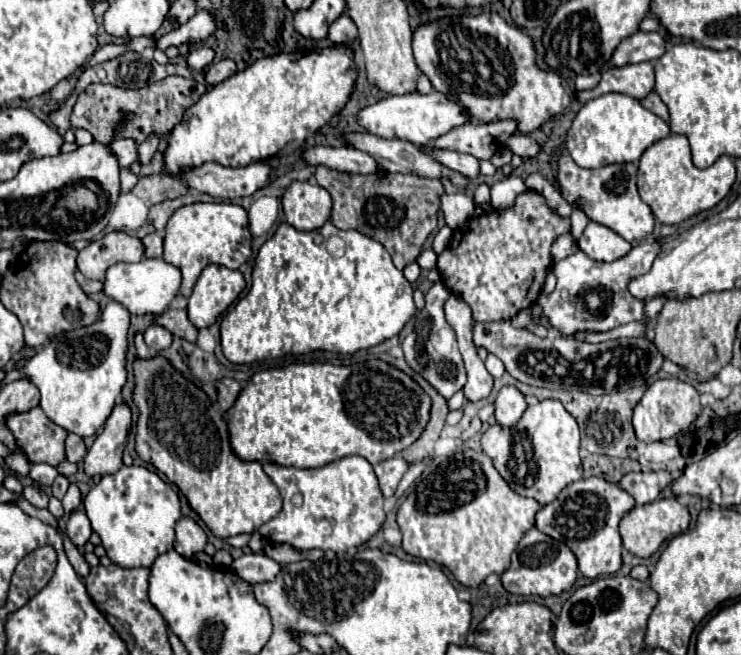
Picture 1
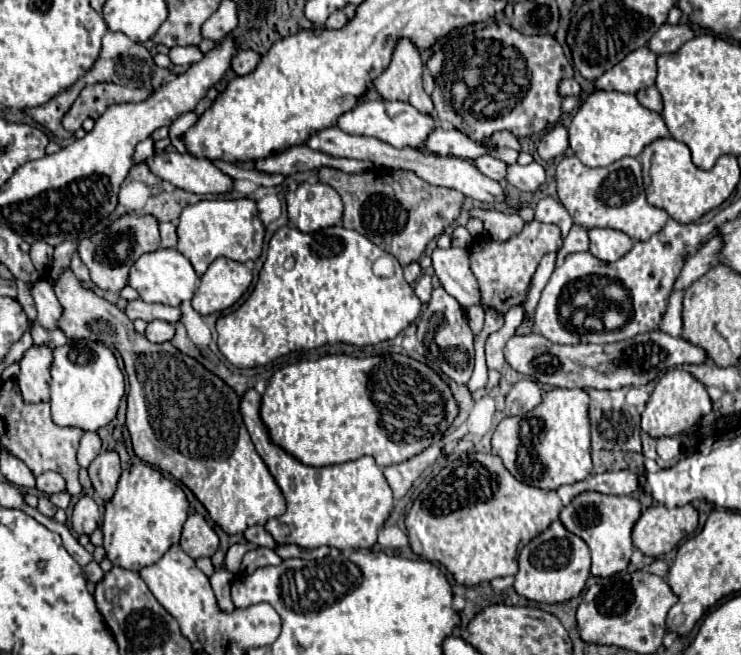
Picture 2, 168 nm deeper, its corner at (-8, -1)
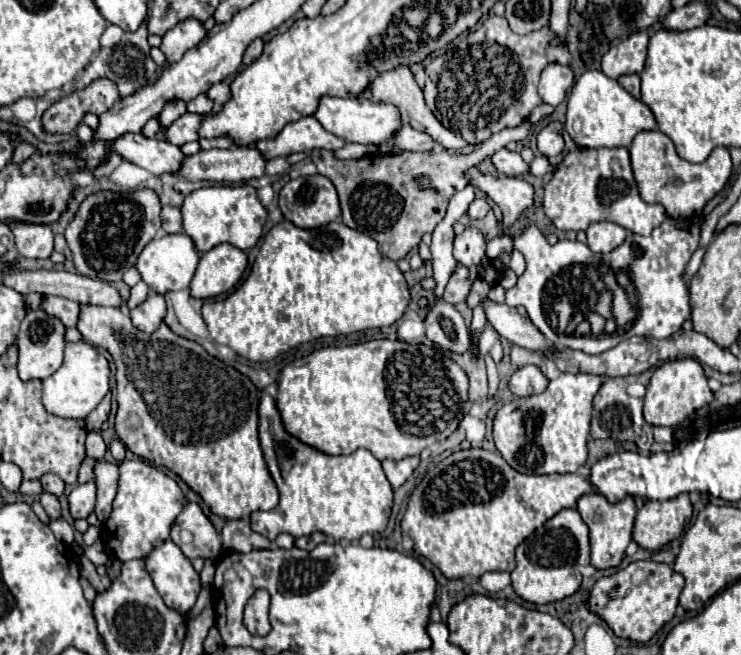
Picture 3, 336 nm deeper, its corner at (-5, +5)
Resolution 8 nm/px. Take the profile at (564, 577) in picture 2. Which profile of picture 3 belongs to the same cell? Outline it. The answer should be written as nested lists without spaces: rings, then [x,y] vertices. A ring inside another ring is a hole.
[[[561,510],[517,546],[517,566],[511,572],[513,590],[527,602],[549,604],[571,596],[581,586],[579,568],[589,564],[589,530],[577,510]]]

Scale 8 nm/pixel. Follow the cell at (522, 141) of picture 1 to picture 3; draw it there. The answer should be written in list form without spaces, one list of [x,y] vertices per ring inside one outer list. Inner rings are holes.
[[[549,122],[537,134],[537,148],[547,158],[559,156],[563,150],[563,126],[559,122]]]

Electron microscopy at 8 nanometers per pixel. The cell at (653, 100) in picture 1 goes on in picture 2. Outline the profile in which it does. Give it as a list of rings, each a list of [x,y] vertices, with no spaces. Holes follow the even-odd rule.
[[[654,86],[646,88],[644,92],[640,90],[640,92],[636,94],[636,98],[638,98],[638,102],[640,102],[644,108],[648,108],[648,110],[652,110],[652,112],[660,112],[660,110],[662,110],[662,98],[660,98],[660,94],[658,94],[658,90],[656,90]]]

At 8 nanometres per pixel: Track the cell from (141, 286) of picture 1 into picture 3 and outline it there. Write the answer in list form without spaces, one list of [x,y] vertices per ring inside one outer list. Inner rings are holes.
[[[181,232],[181,234],[165,234],[161,238],[151,240],[143,248],[143,252],[139,254],[139,258],[135,262],[135,268],[141,274],[141,280],[151,290],[155,290],[157,294],[167,294],[167,292],[173,292],[173,290],[183,290],[191,284],[197,262],[199,262],[199,254],[193,248],[193,242],[189,240],[189,236],[185,236]]]

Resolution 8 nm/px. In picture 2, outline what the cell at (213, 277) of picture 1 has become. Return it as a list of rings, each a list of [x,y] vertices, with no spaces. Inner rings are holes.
[[[216,258],[200,276],[200,288],[192,298],[192,308],[202,316],[236,304],[252,282],[252,270],[230,258]]]

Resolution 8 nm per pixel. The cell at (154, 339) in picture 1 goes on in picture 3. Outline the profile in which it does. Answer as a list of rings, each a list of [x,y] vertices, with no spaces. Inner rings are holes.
[[[155,294],[155,296],[149,296],[139,308],[131,312],[131,320],[133,320],[133,326],[137,326],[141,332],[153,334],[159,328],[159,324],[165,320],[165,314],[167,314],[165,298]]]

